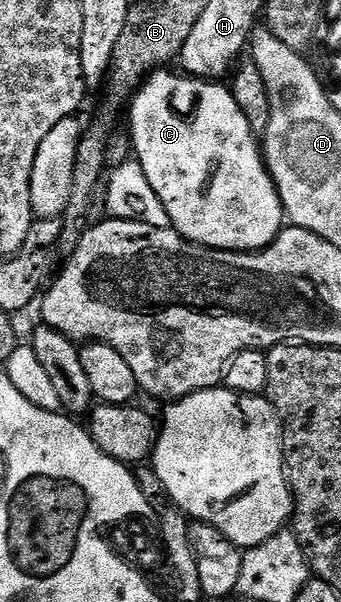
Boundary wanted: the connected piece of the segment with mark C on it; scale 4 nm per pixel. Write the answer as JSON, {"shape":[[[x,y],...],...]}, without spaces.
{"shape":[[[167,68],[156,70],[140,85],[129,103],[129,142],[134,153],[135,150],[139,153],[137,161],[149,184],[153,184],[153,192],[165,204],[172,227],[190,242],[214,250],[264,250],[284,229],[285,215],[279,190],[267,170],[257,136],[249,128],[249,120],[245,120],[245,112],[237,108],[237,100],[226,85],[171,72]]]}

